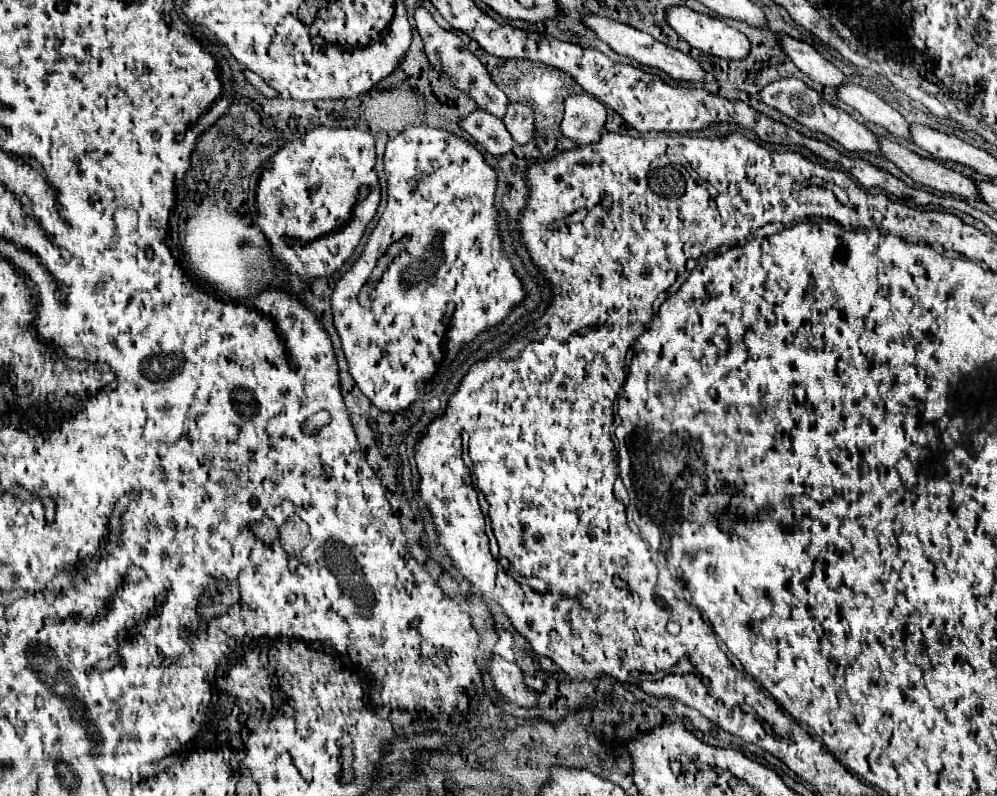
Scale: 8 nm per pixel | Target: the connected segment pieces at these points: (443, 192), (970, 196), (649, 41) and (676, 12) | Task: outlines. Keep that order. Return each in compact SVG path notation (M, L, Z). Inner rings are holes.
M431 126L407 127L386 145L383 162L389 194L385 216L379 218L361 256L337 280L331 296L331 310L333 324L349 364L349 374L353 376L357 388L379 410L403 414L411 402L426 392L427 388L421 387L430 382L440 368L444 346L451 344L451 354L459 354L461 346L471 344L479 332L503 324L513 308L523 302L527 292L503 250L496 221L497 172L469 140ZM401 240L405 240L403 252L389 262L373 292L375 298L369 308L361 308L359 294L369 282L377 260L387 254L391 244ZM451 301L457 302L457 308L447 323L445 310Z
M881 138L879 142L883 148L883 156L893 164L897 164L913 182L945 194L963 196L967 200L981 200L979 188L975 186L973 178L967 178L951 168L945 168L941 162L933 158L919 156L893 140Z
M585 14L583 16L583 22L587 24L587 28L593 30L595 36L599 36L601 40L605 40L617 54L623 54L639 64L645 64L645 66L651 66L651 68L659 68L663 72L667 72L673 80L683 80L683 82L703 82L707 72L701 68L701 64L691 58L689 54L683 54L681 50L675 50L675 48L669 48L667 44L655 40L653 36L645 34L645 32L639 32L627 24L621 24L621 22L615 22L611 18L605 18L605 16L595 16L595 14Z
M673 6L673 8L667 8L667 22L671 24L671 28L685 40L689 42L693 48L705 52L705 54L711 54L711 56L717 56L717 58L725 58L725 60L743 60L747 58L749 50L751 50L751 42L749 38L739 32L737 28L731 28L727 26L723 20L717 20L709 14L699 14L699 12L693 12L691 8L687 6Z

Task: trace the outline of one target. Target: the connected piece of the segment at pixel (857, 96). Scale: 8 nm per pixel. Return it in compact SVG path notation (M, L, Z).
M849 82L837 90L837 96L845 104L853 106L865 120L875 122L879 126L885 126L895 138L911 140L911 132L909 132L911 124L877 94Z

